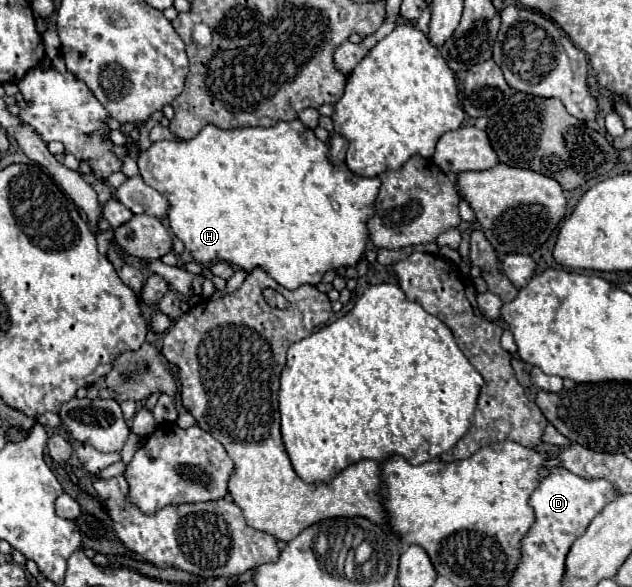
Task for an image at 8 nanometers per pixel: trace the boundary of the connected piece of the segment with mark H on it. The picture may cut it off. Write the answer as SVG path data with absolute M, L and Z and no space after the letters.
M299 120L293 122L279 122L275 126L269 128L231 128L231 130L223 130L217 128L213 124L207 124L195 138L191 140L159 140L153 142L147 150L143 150L137 158L137 166L139 166L139 176L143 178L143 182L151 188L155 188L159 194L163 194L169 200L169 210L167 210L167 220L169 226L173 230L173 234L185 244L185 248L193 254L195 262L201 264L209 264L209 262L229 262L235 264L247 272L251 272L253 268L263 268L275 282L279 282L281 286L295 290L301 284L319 284L323 274L331 268L341 268L341 266L355 266L357 260L361 258L369 232L367 232L367 218L373 216L375 212L375 198L381 186L379 178L361 178L357 174L353 174L345 164L341 166L333 166L327 158L327 144L321 142L311 128L303 126Z

